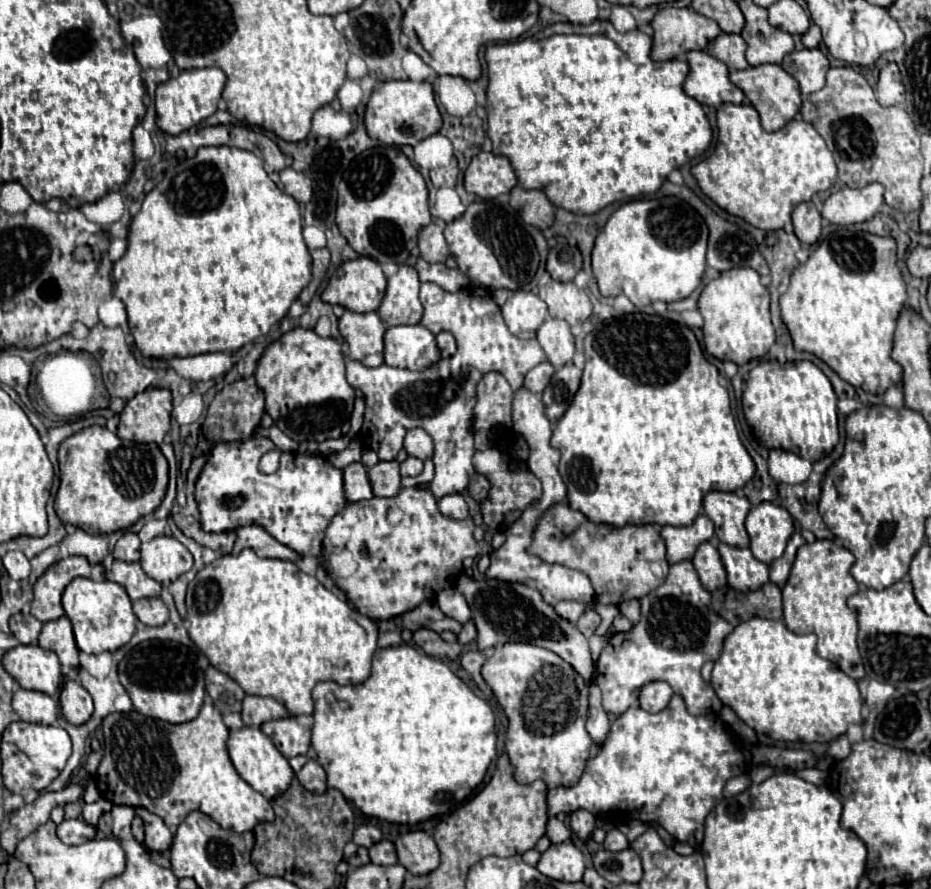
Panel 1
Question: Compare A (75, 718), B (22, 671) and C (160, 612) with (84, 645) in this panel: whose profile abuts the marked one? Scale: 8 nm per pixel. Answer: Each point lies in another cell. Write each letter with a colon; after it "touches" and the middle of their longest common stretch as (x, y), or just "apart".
A: apart
B: apart
C: touches (134, 612)

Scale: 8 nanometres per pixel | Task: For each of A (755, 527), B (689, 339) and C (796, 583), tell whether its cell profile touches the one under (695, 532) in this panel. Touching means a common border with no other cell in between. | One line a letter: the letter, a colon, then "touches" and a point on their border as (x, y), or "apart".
A: apart
B: touches (682, 525)
C: apart

